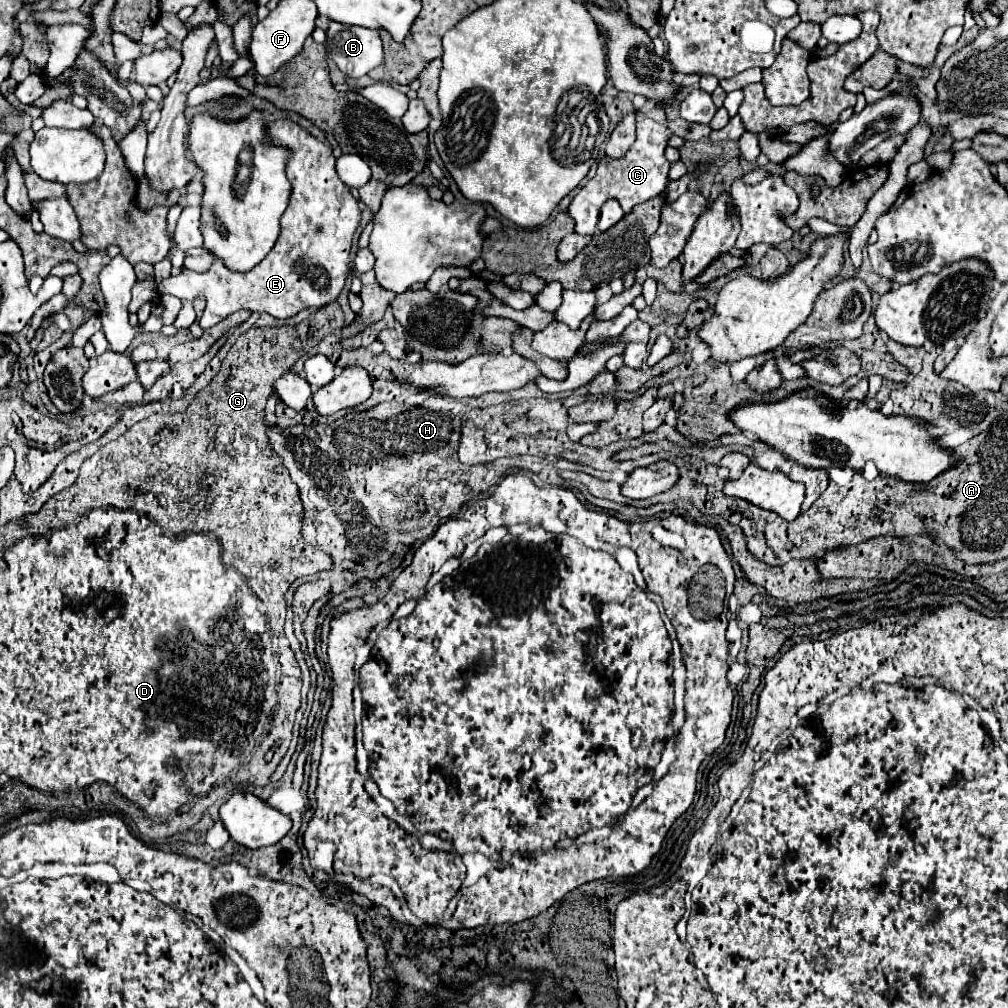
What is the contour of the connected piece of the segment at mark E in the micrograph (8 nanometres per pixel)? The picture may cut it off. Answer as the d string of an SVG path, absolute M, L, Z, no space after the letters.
M291 119L271 123L269 137L273 137L273 143L291 147L295 153L287 163L287 177L293 185L289 207L281 219L281 235L269 255L245 273L231 271L223 259L217 259L207 273L195 273L183 267L179 275L171 275L159 283L159 293L171 293L189 301L197 295L207 299L207 307L199 321L203 329L217 325L239 309L287 319L305 307L323 307L337 299L349 275L349 249L361 211L349 187L337 177L333 149Z

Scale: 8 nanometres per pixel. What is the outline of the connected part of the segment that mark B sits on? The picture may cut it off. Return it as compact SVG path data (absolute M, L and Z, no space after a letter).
M329 23L327 29L327 51L335 65L351 79L367 75L371 69L379 67L383 57L383 43L379 31L353 27L343 23Z

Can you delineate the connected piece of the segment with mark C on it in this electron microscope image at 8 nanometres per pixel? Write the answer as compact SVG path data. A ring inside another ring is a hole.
M646 118L643 121L637 119L637 141L627 151L623 159L611 159L603 157L597 165L597 173L593 179L589 179L581 191L575 195L575 199L569 205L571 217L575 219L575 231L581 235L593 235L599 221L599 209L601 205L615 197L619 199L625 213L629 213L635 205L649 201L651 197L659 195L667 187L667 173L669 173L669 161L665 159L663 151L667 147L667 141L672 131L652 119Z

